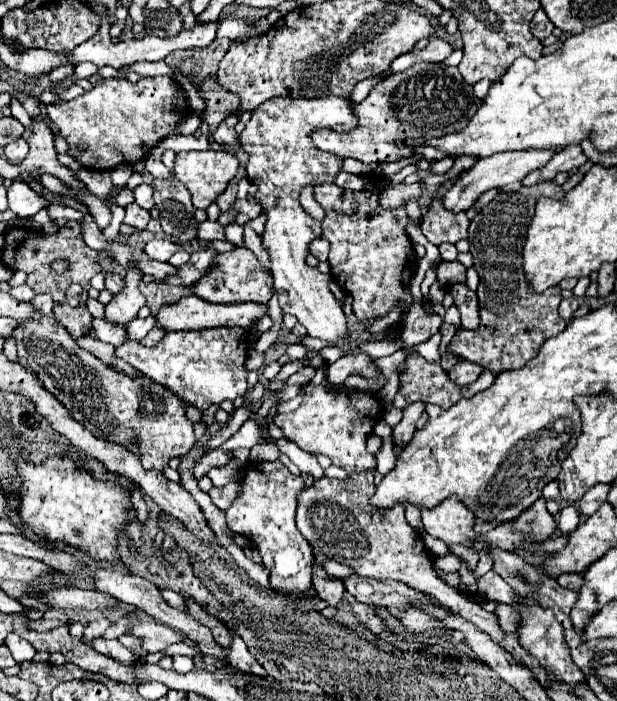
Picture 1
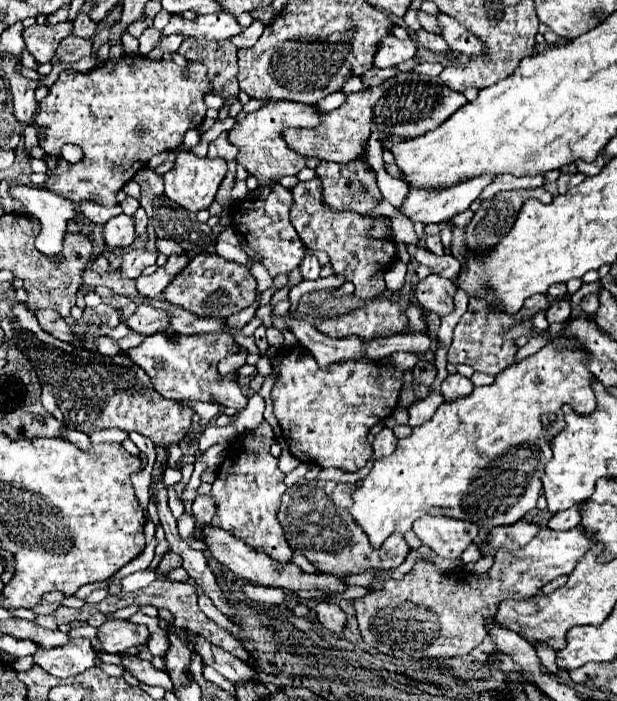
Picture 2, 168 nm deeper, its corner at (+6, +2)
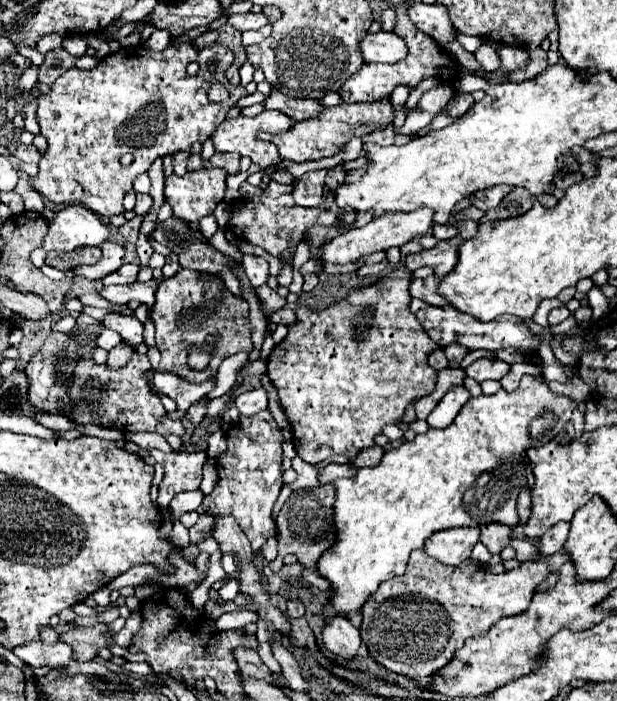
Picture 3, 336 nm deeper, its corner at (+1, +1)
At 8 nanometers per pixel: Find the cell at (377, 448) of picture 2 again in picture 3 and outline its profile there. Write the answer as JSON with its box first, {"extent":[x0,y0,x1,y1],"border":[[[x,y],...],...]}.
{"extent":[351,446,385,468],"border":[[[371,446],[367,450],[363,450],[363,454],[359,454],[359,458],[355,458],[355,462],[351,462],[353,466],[357,468],[363,468],[363,466],[377,466],[383,458],[385,450],[379,448],[379,446]]]}

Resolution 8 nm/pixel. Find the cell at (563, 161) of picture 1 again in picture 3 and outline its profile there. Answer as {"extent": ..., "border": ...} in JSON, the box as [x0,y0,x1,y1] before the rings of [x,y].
{"extent":[473,186,513,210],"border":[[[491,186],[491,188],[487,188],[487,190],[479,190],[479,192],[473,196],[473,202],[475,202],[477,208],[489,210],[489,208],[495,208],[495,206],[501,202],[501,198],[503,198],[505,194],[509,194],[511,190],[513,190],[513,186]]]}

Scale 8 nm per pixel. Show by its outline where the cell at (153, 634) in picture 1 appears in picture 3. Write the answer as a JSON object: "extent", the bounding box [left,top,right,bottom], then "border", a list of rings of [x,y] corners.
{"extent":[61,624,115,662],"border":[[[97,624],[91,628],[71,628],[69,632],[61,634],[61,642],[67,642],[75,650],[75,660],[79,662],[93,660],[99,648],[111,648],[115,644],[107,624]]]}

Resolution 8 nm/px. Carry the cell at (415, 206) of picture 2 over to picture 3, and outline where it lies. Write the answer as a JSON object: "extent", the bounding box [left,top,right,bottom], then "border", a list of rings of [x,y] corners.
{"extent":[321,206,433,264],"border":[[[419,206],[417,210],[411,210],[411,212],[381,214],[375,220],[371,220],[367,226],[349,230],[349,232],[333,238],[331,242],[327,242],[323,246],[321,260],[331,262],[331,264],[349,264],[349,262],[353,262],[353,260],[357,260],[359,256],[365,256],[365,254],[371,254],[371,252],[377,252],[377,250],[389,250],[391,246],[403,246],[405,242],[427,234],[431,226],[433,226],[433,210],[427,208],[427,206]]]}

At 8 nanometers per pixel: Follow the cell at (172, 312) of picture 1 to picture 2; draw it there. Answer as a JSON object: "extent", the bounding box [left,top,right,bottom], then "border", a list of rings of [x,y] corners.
{"extent":[124,305,170,337],"border":[[[140,305],[134,315],[124,317],[124,323],[130,331],[136,331],[144,337],[154,335],[154,333],[164,331],[164,329],[170,327],[168,315],[164,311],[158,311],[158,309],[150,307],[150,305]]]}

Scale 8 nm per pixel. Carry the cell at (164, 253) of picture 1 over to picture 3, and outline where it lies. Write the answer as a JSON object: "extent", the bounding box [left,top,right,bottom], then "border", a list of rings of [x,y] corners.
{"extent":[103,262,139,286],"border":[[[135,262],[123,264],[119,270],[107,274],[103,278],[103,284],[109,286],[109,284],[129,284],[129,282],[135,282],[137,280],[137,272],[139,272],[139,264],[135,264]]]}

